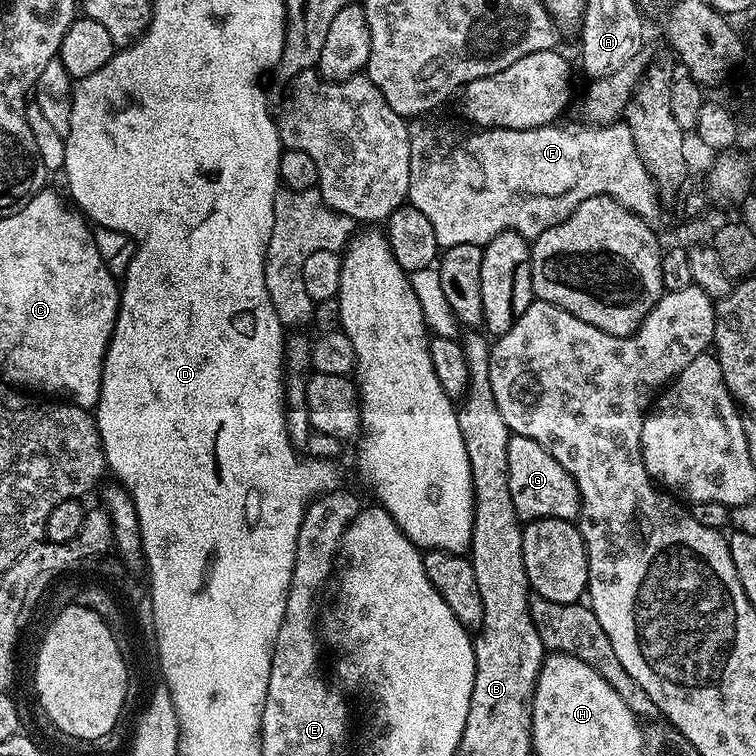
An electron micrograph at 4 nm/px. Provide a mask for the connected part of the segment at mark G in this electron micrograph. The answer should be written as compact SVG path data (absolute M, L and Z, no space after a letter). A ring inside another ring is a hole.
M515 434L508 438L510 462L510 498L514 498L514 510L521 521L527 522L557 516L575 521L580 515L581 493L576 479L548 452L544 445L525 436Z

